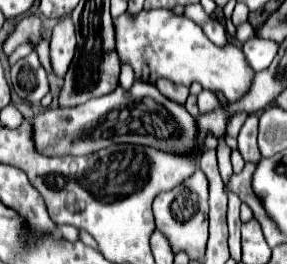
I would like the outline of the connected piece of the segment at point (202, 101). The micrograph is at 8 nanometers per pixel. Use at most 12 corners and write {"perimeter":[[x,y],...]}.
{"perimeter":[[213,91],[199,93],[199,113],[219,107]]}

